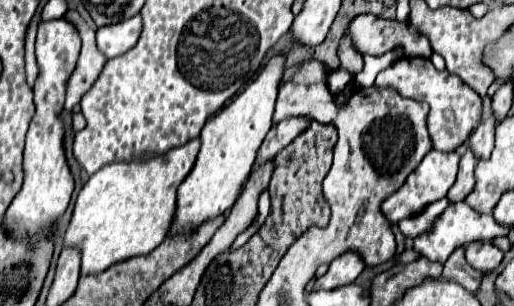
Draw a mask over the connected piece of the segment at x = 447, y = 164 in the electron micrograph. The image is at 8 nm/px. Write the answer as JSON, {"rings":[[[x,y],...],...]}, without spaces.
{"rings":[[[431,150],[423,162],[409,174],[409,178],[405,180],[403,188],[399,188],[393,196],[389,196],[383,204],[381,210],[385,212],[385,216],[389,218],[391,224],[399,224],[403,218],[411,218],[419,212],[423,212],[423,208],[427,204],[433,204],[441,198],[445,198],[445,194],[449,192],[451,184],[455,182],[457,176],[457,164],[459,164],[459,154],[457,152],[439,152],[439,150]]]}

